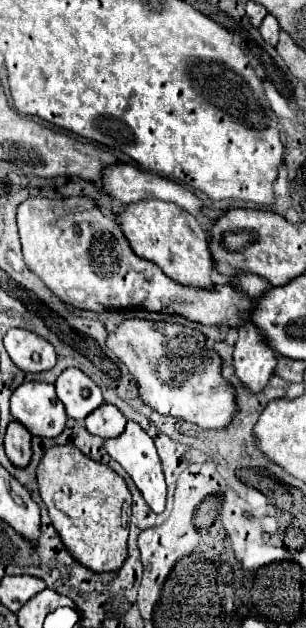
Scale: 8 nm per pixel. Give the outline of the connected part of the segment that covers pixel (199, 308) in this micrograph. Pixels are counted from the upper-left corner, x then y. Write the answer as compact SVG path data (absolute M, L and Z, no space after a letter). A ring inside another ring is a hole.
M30 197L18 205L16 221L28 269L72 307L90 311L142 307L148 311L180 313L190 321L200 321L204 325L230 327L238 327L248 313L250 301L230 283L214 285L210 291L184 287L166 277L156 263L138 257L116 217L102 215L92 197Z

